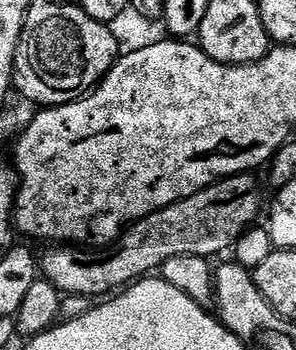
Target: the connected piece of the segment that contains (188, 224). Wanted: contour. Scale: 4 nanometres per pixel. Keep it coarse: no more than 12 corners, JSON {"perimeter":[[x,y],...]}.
{"perimeter":[[256,175],[138,220],[114,252],[53,246],[66,297],[105,298],[176,256],[227,253],[258,223]]}

